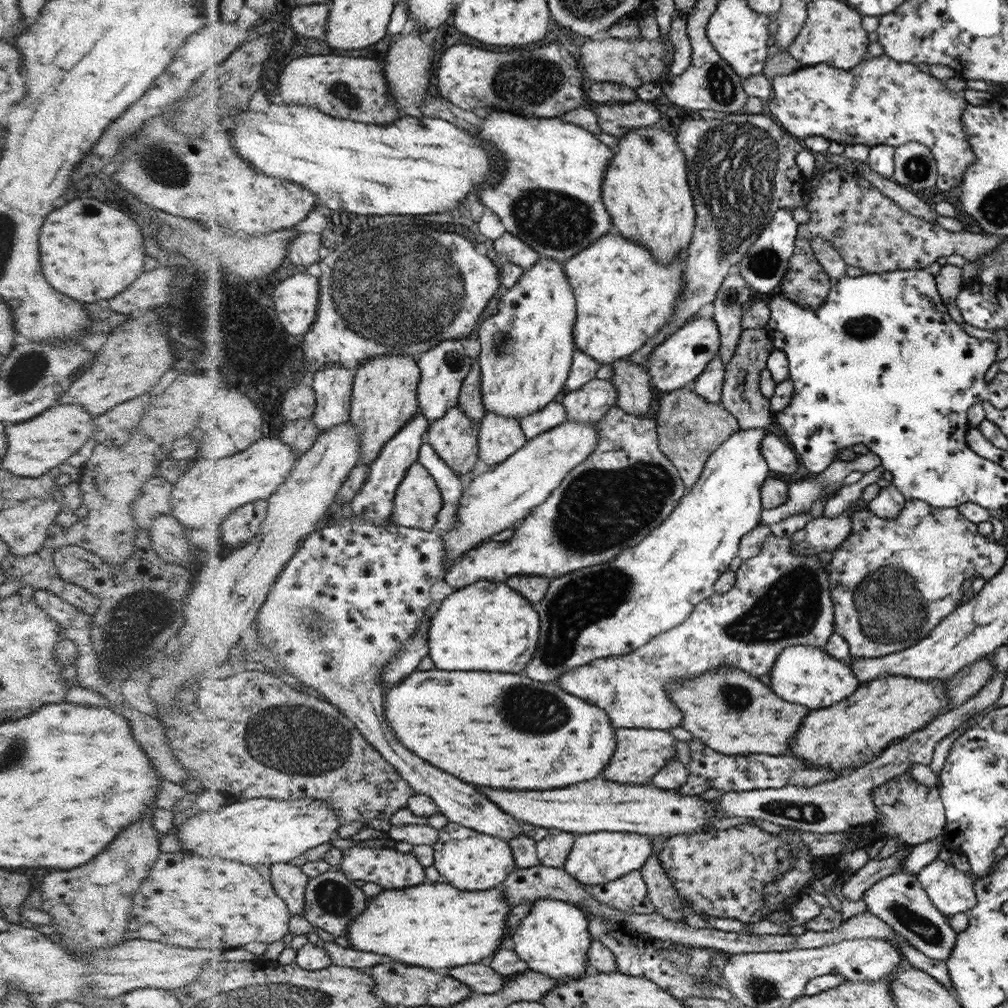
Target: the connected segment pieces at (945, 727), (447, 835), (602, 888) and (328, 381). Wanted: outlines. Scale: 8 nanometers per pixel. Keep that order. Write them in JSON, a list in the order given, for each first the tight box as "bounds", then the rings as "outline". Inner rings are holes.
[{"bounds":[715,671,1007,834],"outline":[[[998,671],[980,689],[978,694],[968,699],[958,707],[940,713],[930,723],[919,731],[906,735],[904,741],[887,746],[878,756],[864,766],[858,766],[852,773],[844,774],[833,782],[817,782],[811,788],[803,788],[796,784],[780,789],[763,789],[746,792],[730,791],[715,802],[719,810],[719,818],[759,819],[776,825],[796,828],[822,834],[833,832],[848,832],[866,823],[872,823],[877,818],[877,807],[873,802],[873,790],[877,786],[887,784],[894,776],[900,776],[911,768],[914,762],[929,765],[932,761],[934,746],[943,738],[954,732],[963,722],[979,714],[991,704],[994,704],[1001,695],[1007,671]]]},{"bounds":[434,822,517,890],"outline":[[[450,822],[441,829],[440,839],[434,846],[434,865],[440,868],[446,882],[456,884],[456,888],[490,890],[504,883],[504,880],[517,869],[514,850],[508,845],[508,841],[496,836]]]},{"bounds":[590,870,656,915],"outline":[[[640,870],[629,872],[608,883],[592,885],[590,890],[598,902],[622,910],[626,915],[650,915],[656,910]]]},{"bounds":[312,367,356,436],"outline":[[[341,367],[315,374],[312,386],[318,392],[318,408],[313,418],[320,436],[330,428],[351,422],[356,376],[354,370]]]}]

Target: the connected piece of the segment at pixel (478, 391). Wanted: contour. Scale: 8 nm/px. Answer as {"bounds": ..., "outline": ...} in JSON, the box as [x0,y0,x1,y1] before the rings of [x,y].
{"bounds":[458,359,485,424],"outline":[[[477,359],[474,360],[470,372],[462,383],[458,405],[462,412],[468,414],[468,418],[472,422],[479,424],[485,414],[485,408],[484,402],[482,402],[481,369],[477,361]]]}

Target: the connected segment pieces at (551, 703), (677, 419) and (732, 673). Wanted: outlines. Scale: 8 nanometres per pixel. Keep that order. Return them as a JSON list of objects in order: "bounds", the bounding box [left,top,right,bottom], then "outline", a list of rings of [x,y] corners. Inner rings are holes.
[{"bounds":[386,670,616,790],"outline":[[[419,670],[413,672],[404,682],[395,685],[394,688],[386,691],[386,714],[392,716],[392,726],[396,732],[400,732],[400,740],[408,744],[414,752],[420,752],[426,760],[436,764],[438,768],[444,768],[446,772],[452,772],[460,776],[460,780],[470,782],[470,784],[480,784],[480,786],[490,786],[490,788],[518,788],[518,790],[548,790],[548,788],[564,788],[576,782],[592,780],[596,778],[610,762],[614,750],[616,750],[616,736],[614,728],[610,724],[608,714],[602,708],[592,706],[587,700],[582,700],[576,695],[564,692],[562,687],[554,684],[544,684],[530,680],[526,676],[516,676],[508,672],[442,672],[442,670],[432,670],[432,672]]]},{"bounds":[652,384,741,488],"outline":[[[692,384],[660,397],[652,416],[658,424],[660,448],[678,469],[686,488],[693,487],[698,482],[711,455],[733,435],[741,432],[736,417],[721,402],[714,404],[704,400],[694,392]]]},{"bounds":[668,666,810,755],"outline":[[[720,666],[714,672],[706,672],[698,678],[688,678],[676,684],[668,684],[668,695],[676,696],[676,704],[684,708],[686,720],[680,727],[690,730],[694,738],[708,740],[713,749],[732,755],[752,753],[786,754],[790,740],[796,730],[800,730],[802,720],[808,716],[810,708],[802,704],[790,704],[776,696],[771,685],[762,684],[757,678],[734,666]],[[730,686],[732,686],[732,706],[730,706]]]}]

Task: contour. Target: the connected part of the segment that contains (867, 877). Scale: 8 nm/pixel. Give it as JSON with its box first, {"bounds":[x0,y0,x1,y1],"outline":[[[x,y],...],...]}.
{"bounds":[840,844,910,900],"outline":[[[902,844],[902,846],[899,846],[898,851],[889,858],[877,861],[872,860],[862,866],[850,876],[850,879],[844,882],[842,888],[840,888],[842,895],[852,900],[860,899],[873,884],[876,884],[885,876],[894,874],[896,870],[900,870],[899,861],[902,857],[908,855],[908,852],[904,853],[902,848],[907,848],[910,851],[908,844]]]}

